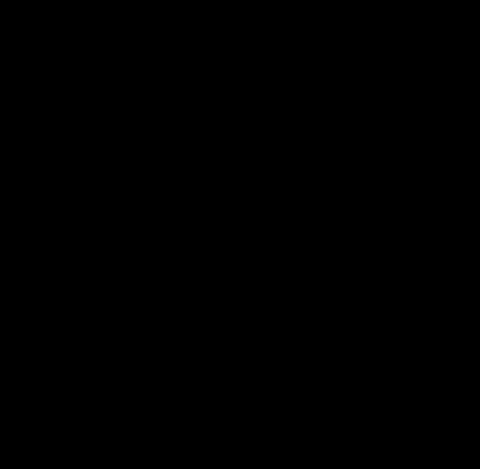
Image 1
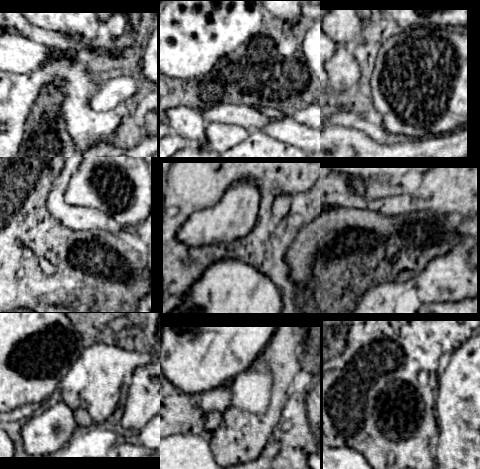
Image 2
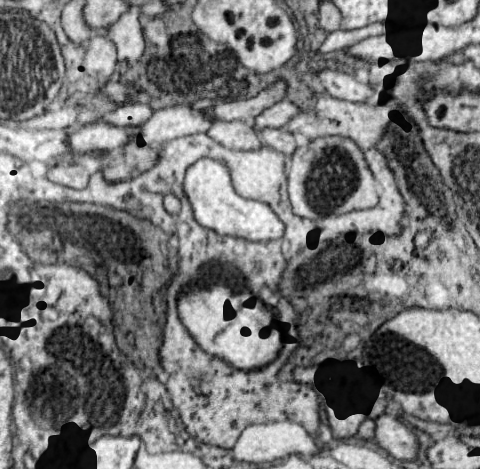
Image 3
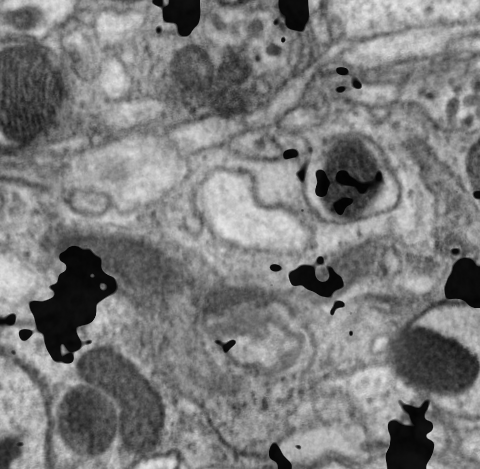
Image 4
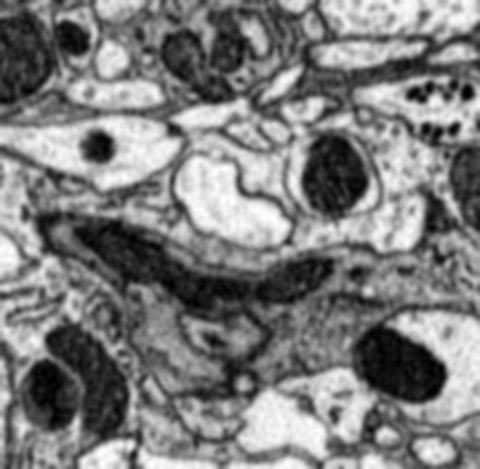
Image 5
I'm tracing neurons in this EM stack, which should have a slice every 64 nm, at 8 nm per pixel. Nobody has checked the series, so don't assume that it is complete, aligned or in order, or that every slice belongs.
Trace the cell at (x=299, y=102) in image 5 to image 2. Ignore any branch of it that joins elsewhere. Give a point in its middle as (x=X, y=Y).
(x=188, y=123)

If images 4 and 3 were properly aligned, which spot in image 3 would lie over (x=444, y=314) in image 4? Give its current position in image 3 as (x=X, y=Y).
(x=415, y=319)

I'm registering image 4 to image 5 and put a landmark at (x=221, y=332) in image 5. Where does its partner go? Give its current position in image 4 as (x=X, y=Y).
(x=251, y=343)

